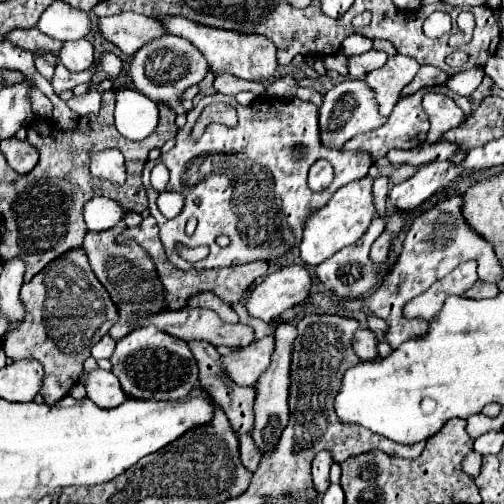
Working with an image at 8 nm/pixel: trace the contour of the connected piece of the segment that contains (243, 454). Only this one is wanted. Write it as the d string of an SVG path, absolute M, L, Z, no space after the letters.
M238 436L238 442L240 442L240 460L242 460L244 468L254 472L258 468L258 460L262 458L260 452L256 452L250 436Z

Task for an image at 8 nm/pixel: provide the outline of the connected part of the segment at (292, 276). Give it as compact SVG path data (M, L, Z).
M286 266L264 276L248 294L244 306L252 318L270 322L284 310L308 298L312 278L304 266Z

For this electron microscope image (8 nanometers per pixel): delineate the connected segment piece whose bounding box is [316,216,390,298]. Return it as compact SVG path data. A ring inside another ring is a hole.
M376 216L376 218L372 220L372 224L368 226L366 234L364 234L356 244L338 250L338 252L336 252L334 256L330 256L326 262L322 262L322 264L316 266L316 276L318 276L318 280L326 286L326 290L330 290L332 294L336 294L338 298L358 298L358 296L370 292L370 290L378 284L378 280L384 278L384 270L388 268L390 258L388 258L384 264L380 264L380 266L372 264L370 258L368 258L368 252L370 252L372 242L384 232L384 228L386 228L386 226L384 226L384 220Z

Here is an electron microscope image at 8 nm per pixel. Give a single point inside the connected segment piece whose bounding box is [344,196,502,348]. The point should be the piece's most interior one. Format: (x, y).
(438, 240)

